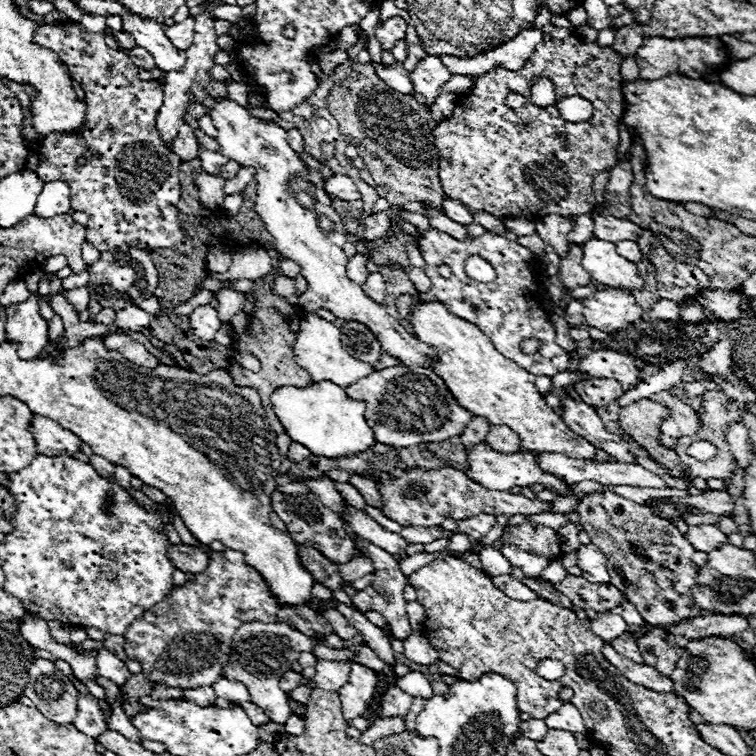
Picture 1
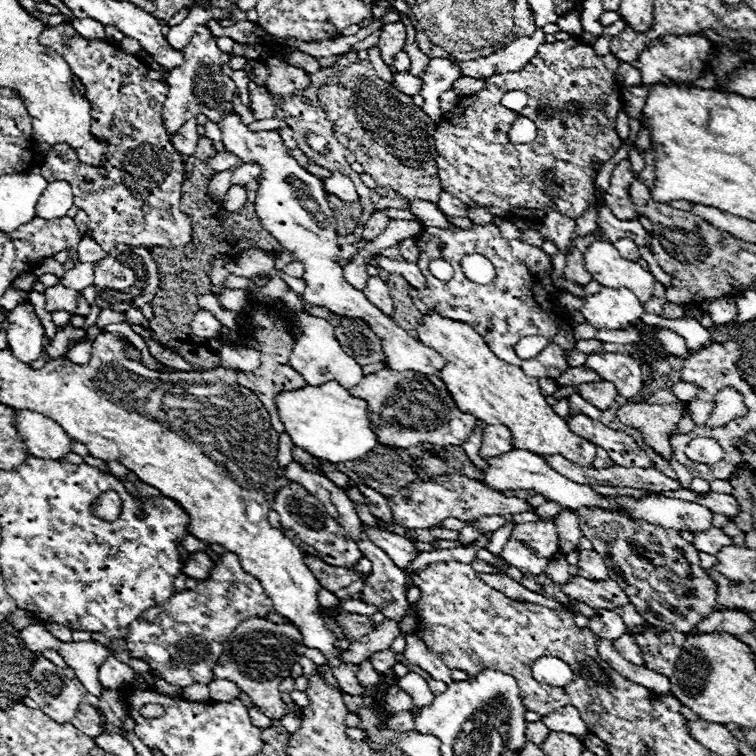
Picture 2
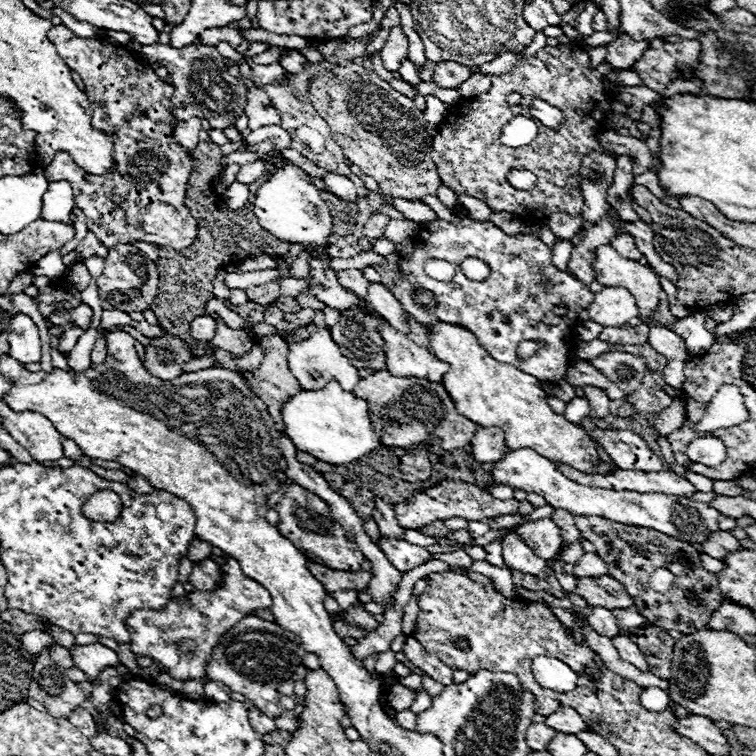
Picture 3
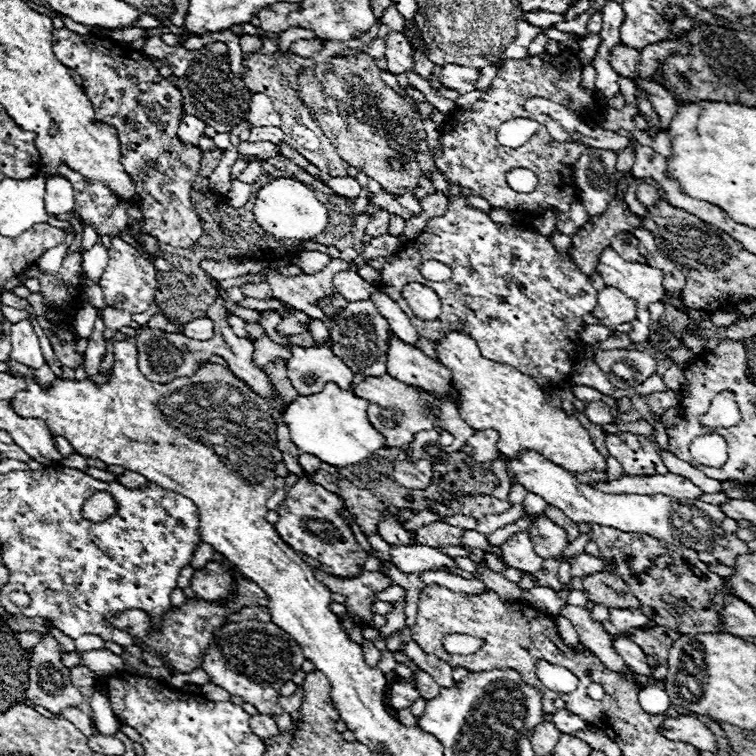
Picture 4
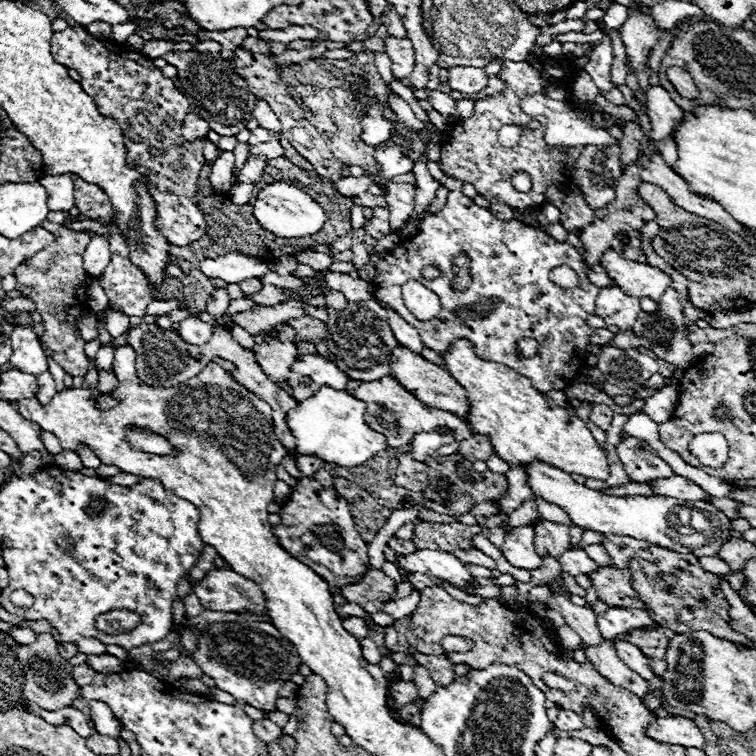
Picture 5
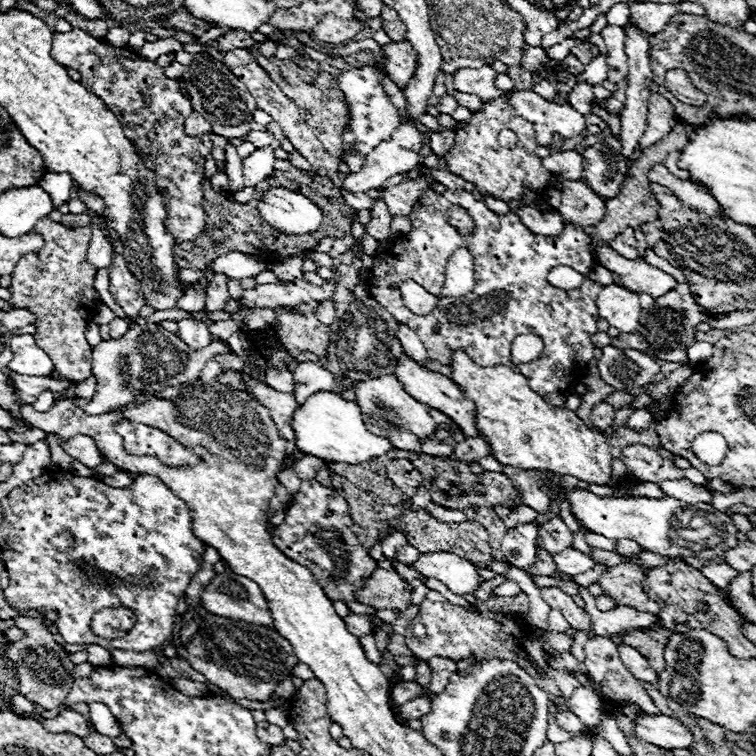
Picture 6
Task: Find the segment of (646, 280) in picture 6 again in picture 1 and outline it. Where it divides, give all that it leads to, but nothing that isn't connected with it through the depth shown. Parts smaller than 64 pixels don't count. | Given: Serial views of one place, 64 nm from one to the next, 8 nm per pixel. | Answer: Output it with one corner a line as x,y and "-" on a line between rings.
592,238
584,244
584,270
600,284
626,290
642,290
646,286
636,264
618,256
612,242

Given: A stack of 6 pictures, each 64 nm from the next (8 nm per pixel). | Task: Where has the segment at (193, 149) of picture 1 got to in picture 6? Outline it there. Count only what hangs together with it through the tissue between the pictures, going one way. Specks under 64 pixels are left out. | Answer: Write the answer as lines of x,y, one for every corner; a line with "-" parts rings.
192,112
192,114
186,118
184,132
188,132
188,136
206,134
206,132
210,132
210,122
208,122
204,116
200,116
198,112

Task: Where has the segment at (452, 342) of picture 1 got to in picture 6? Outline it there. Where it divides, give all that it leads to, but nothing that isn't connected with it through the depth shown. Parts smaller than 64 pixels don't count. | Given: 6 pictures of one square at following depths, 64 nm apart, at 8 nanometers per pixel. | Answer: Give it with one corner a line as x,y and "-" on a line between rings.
462,350
454,352
452,380
462,388
462,392
468,396
468,400
472,400
476,404
478,430
484,436
488,436
488,442
492,442
494,458
504,466
516,466
516,468
522,468
522,470
540,470
540,472
546,470
546,472
554,472
554,474
560,474
560,476
576,476
578,480
584,480
588,484
604,486
604,484
610,484
612,460
614,458
622,460
622,448
624,446
628,446
628,444
648,444
648,448
656,448
656,450
662,448
660,436
656,432
656,424
658,424
656,418
652,420
650,428
644,430
644,432
636,432
636,430
622,426
622,430
618,428
612,434
612,438
606,438
604,432
596,432
596,430
588,428
584,424
584,420
580,420
576,416
576,412
544,402
544,398
540,394
530,390
526,378
512,372
508,366
490,366
490,368
476,366
468,356
464,356

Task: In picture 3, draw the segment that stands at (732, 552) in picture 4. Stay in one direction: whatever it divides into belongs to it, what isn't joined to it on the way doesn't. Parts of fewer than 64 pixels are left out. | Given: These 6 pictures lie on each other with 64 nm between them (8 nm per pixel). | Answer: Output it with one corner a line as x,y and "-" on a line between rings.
718,530
718,532
714,532
714,534
708,536
706,544
704,544
700,550
706,552
708,556
712,556
712,558
724,560
724,556
726,556
728,552
736,552
736,550
740,550
740,548
742,548
742,546
740,546
740,540
736,540
736,538
734,538
732,534
728,534
728,532

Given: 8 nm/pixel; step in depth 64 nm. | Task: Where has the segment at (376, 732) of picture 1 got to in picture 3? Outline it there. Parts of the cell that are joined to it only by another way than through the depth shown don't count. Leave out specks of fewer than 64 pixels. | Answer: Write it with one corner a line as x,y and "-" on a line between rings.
402,710
402,712
396,712
396,724
406,728
406,730
416,730
416,714
410,712
410,710

